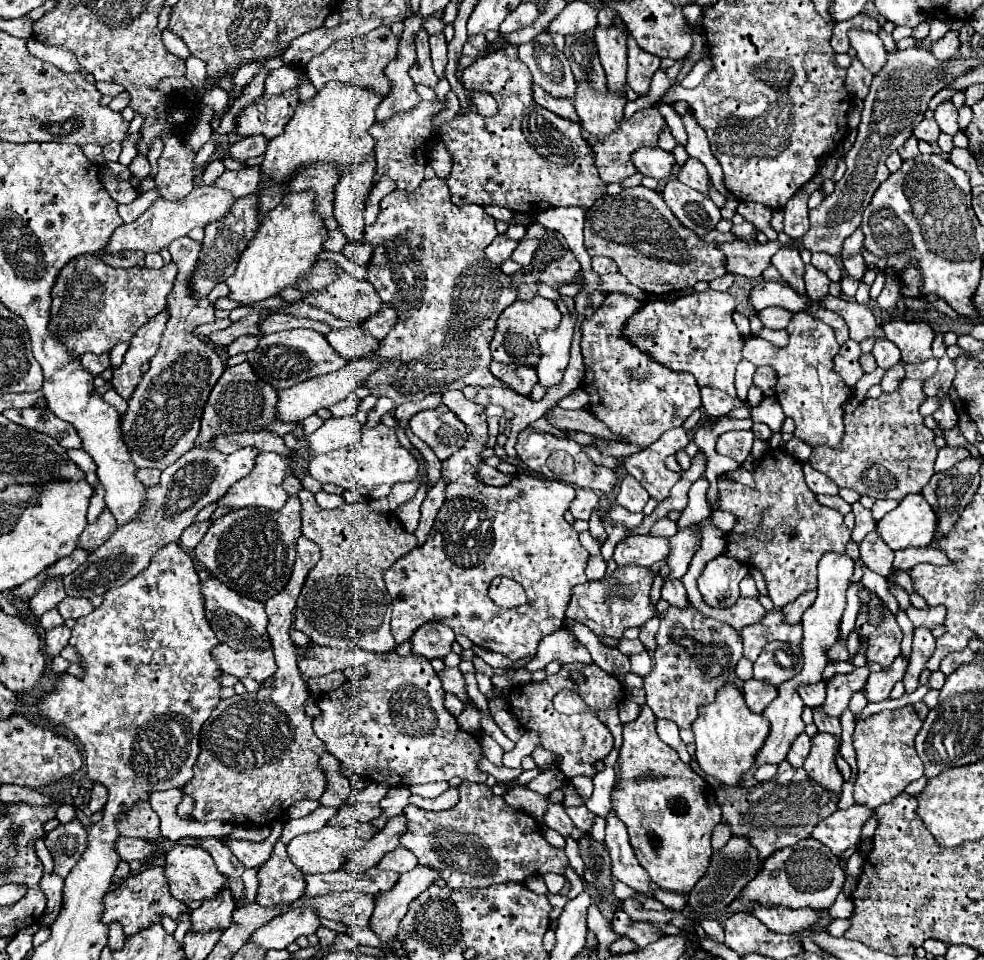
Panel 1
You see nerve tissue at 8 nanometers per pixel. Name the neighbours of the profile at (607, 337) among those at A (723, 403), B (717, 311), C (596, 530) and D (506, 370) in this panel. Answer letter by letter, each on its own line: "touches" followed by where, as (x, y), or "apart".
A: touches (700, 397)
B: touches (649, 357)
C: apart
D: apart

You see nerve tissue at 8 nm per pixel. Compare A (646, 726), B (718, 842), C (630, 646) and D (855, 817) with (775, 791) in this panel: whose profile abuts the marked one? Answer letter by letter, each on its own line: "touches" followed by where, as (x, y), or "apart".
A: touches (718, 805)
B: touches (728, 827)
C: apart
D: touches (822, 820)

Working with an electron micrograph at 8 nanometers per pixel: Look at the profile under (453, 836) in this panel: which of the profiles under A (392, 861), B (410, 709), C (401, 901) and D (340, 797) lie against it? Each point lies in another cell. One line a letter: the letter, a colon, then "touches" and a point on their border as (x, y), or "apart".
A: touches (410, 851)
B: touches (473, 781)
C: touches (432, 867)
D: apart

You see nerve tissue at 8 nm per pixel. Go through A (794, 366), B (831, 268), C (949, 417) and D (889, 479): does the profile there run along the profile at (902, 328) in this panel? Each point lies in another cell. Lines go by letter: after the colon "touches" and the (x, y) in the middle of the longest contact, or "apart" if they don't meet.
A: apart
B: apart
C: apart
D: touches (919, 363)

